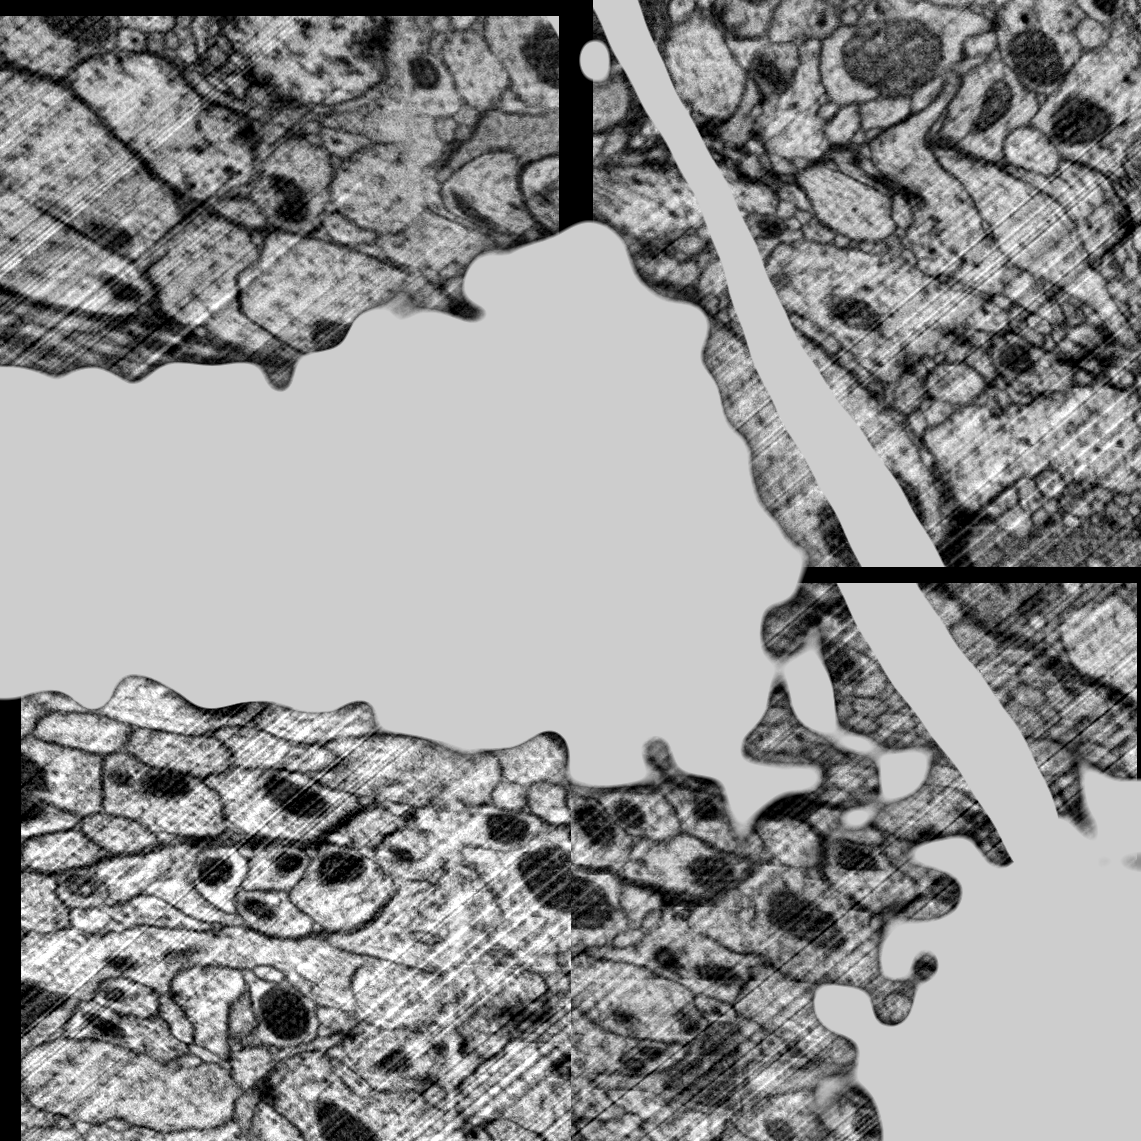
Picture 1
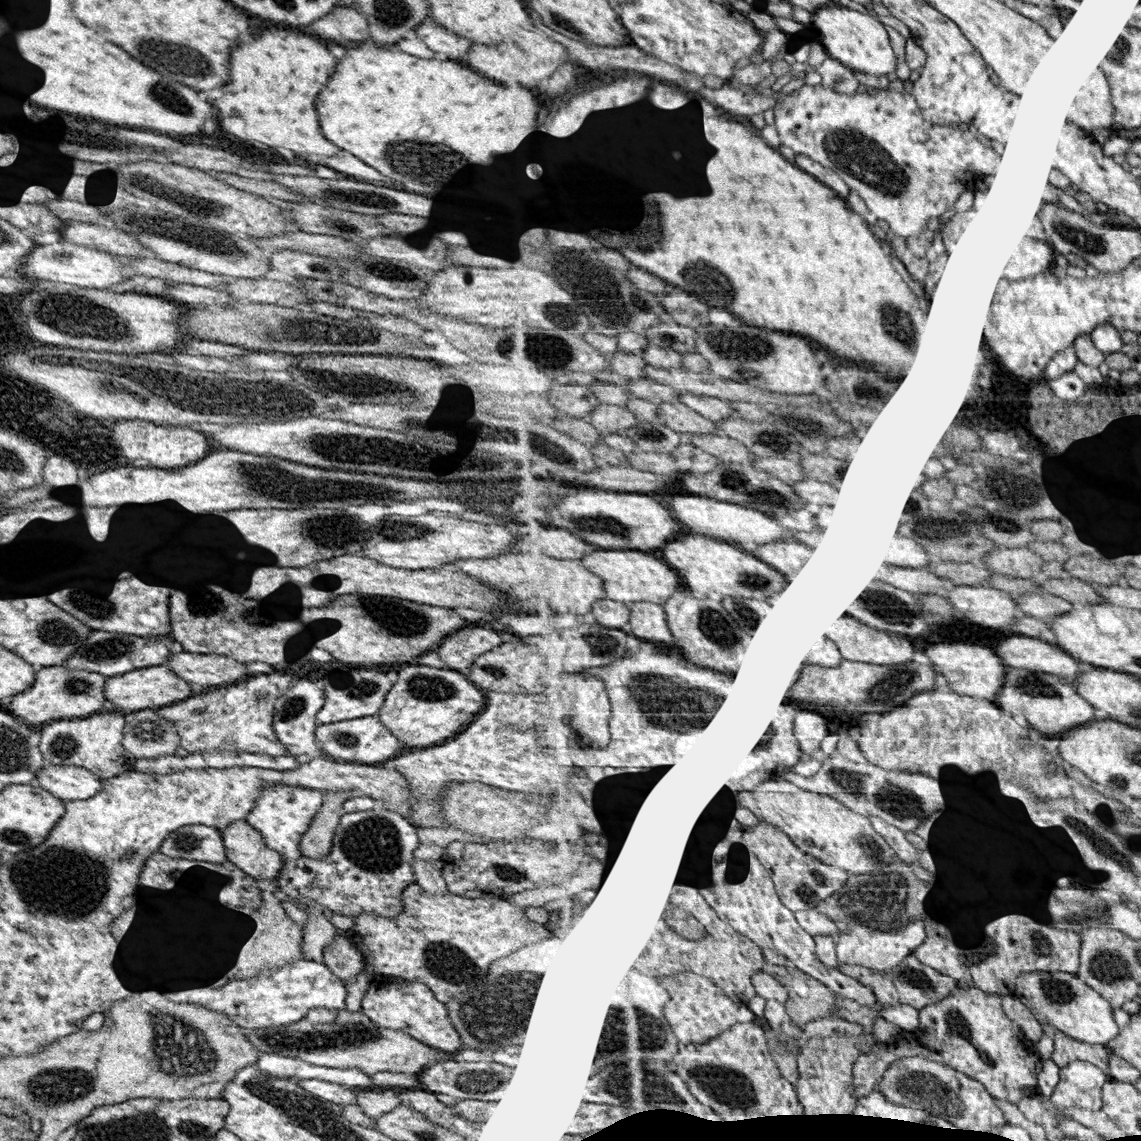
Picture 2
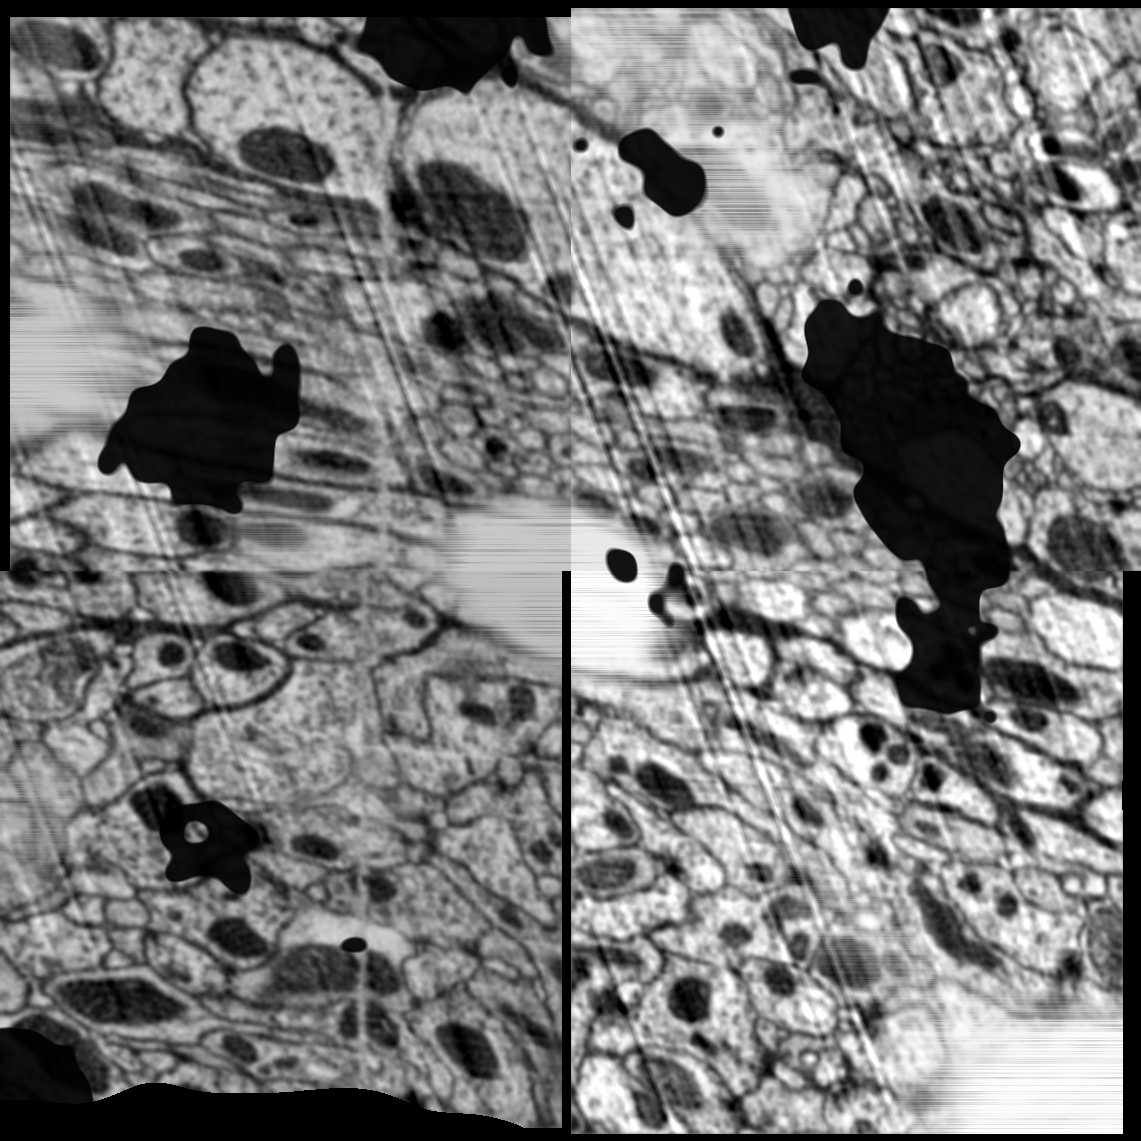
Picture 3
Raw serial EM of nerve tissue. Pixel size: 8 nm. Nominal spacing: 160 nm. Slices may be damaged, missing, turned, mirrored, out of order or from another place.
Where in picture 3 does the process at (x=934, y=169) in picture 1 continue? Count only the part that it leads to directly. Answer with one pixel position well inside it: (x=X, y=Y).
(x=827, y=117)

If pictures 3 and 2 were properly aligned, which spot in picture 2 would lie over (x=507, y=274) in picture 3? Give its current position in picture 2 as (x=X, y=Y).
(x=641, y=255)

